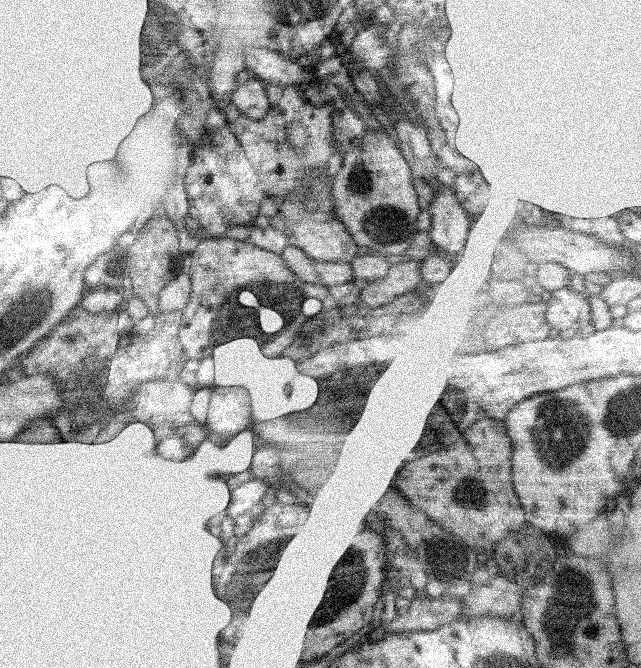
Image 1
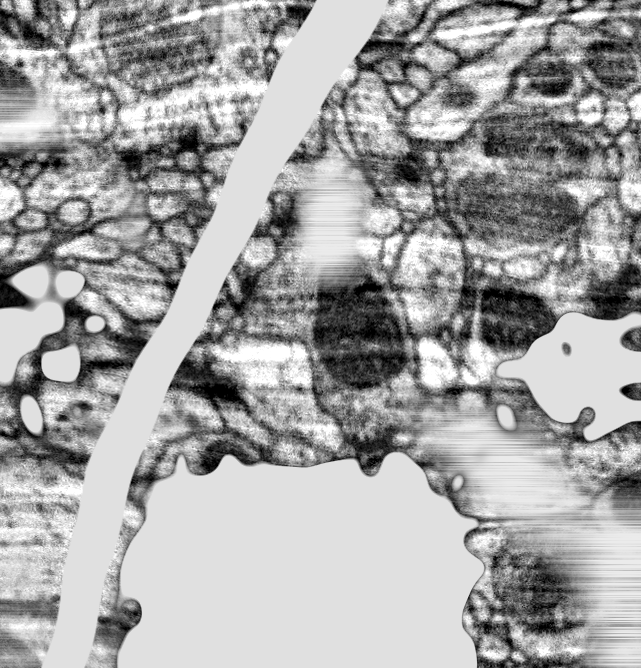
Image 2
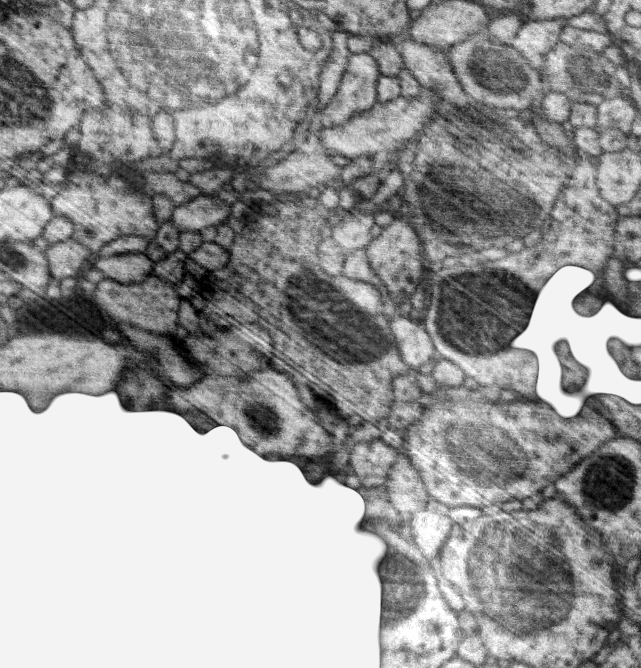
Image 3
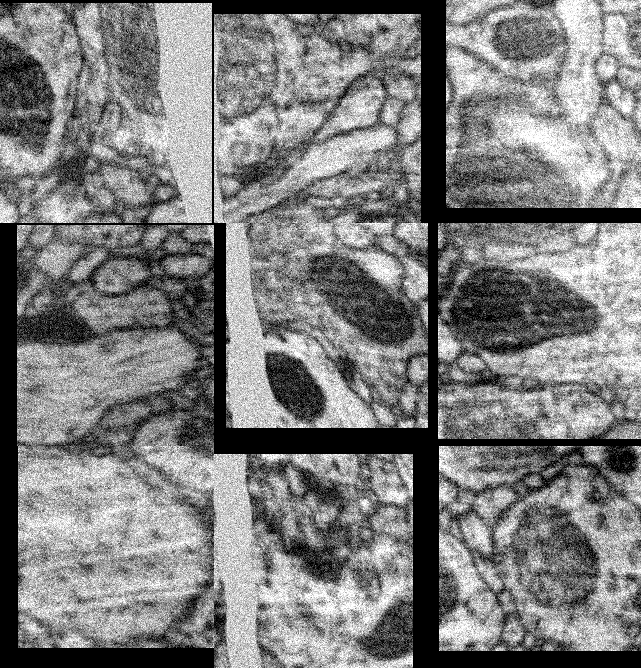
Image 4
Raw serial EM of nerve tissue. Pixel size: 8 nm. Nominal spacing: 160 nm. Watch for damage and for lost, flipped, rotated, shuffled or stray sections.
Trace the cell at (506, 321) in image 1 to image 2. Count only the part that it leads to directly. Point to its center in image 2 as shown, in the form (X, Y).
(134, 284)

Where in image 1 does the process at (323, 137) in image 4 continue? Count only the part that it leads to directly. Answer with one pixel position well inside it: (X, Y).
(233, 167)

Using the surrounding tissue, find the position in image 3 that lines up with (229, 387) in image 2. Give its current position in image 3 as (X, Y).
(194, 369)

